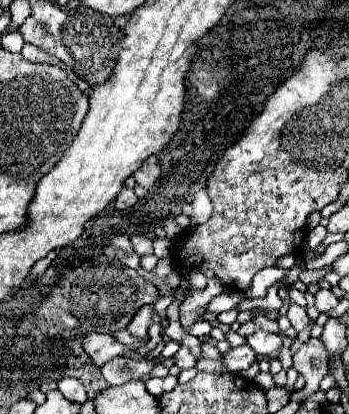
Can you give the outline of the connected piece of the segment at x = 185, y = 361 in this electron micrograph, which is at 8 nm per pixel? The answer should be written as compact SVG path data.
M181 344L179 350L173 357L174 363L182 369L192 368L195 365L195 358L187 346Z

